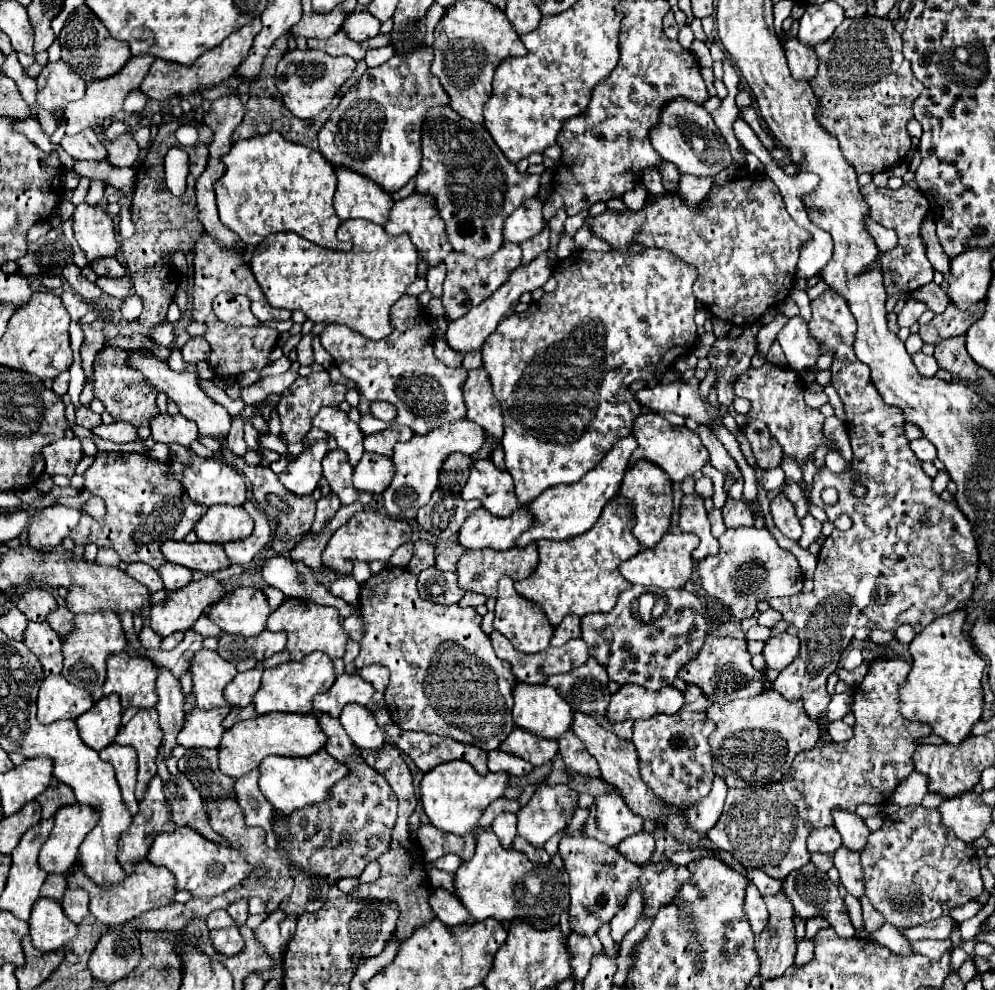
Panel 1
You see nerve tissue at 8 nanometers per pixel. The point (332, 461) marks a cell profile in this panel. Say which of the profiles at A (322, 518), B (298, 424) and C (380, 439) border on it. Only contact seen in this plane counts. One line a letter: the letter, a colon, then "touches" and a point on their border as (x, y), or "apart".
A: touches (337, 497)
B: apart
C: apart

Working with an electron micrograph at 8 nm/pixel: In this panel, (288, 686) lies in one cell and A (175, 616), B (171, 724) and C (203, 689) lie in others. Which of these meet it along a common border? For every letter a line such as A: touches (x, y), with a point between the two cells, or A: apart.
A: apart
B: apart
C: apart

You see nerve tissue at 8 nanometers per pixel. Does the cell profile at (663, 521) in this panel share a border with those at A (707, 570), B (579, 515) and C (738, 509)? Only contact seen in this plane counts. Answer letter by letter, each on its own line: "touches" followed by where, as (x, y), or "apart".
A: apart
B: touches (622, 479)
C: apart

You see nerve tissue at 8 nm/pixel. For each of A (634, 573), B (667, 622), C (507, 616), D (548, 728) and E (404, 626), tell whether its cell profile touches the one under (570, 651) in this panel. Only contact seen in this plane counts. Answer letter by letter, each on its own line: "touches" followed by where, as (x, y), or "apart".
A: apart
B: touches (586, 645)
C: touches (517, 648)
D: touches (530, 682)
E: touches (501, 658)

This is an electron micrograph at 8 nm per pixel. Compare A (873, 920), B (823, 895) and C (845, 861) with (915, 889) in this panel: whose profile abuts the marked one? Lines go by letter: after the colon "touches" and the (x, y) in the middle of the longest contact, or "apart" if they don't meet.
A: touches (874, 907)
B: apart
C: touches (862, 872)

